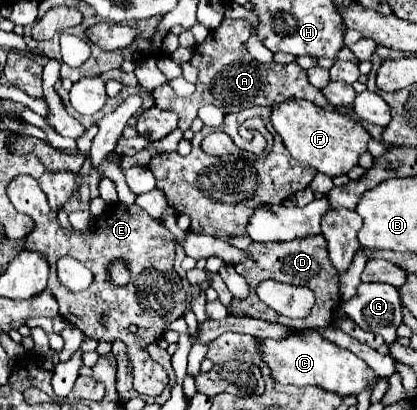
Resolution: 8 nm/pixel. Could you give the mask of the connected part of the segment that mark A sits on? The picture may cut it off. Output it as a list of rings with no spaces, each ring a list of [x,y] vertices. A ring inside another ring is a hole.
[[[223,20],[217,30],[211,30],[205,44],[195,48],[195,54],[191,58],[191,64],[199,68],[199,80],[197,90],[189,98],[179,98],[171,86],[159,86],[153,90],[155,104],[163,110],[175,110],[179,116],[179,128],[187,130],[191,122],[197,116],[197,110],[203,104],[215,104],[225,114],[237,112],[251,106],[273,106],[275,102],[283,102],[289,98],[303,98],[323,108],[335,108],[331,106],[319,88],[313,88],[307,82],[307,74],[301,66],[295,62],[291,64],[261,64],[251,58],[247,52],[247,38],[251,34],[251,26],[247,20]]]

